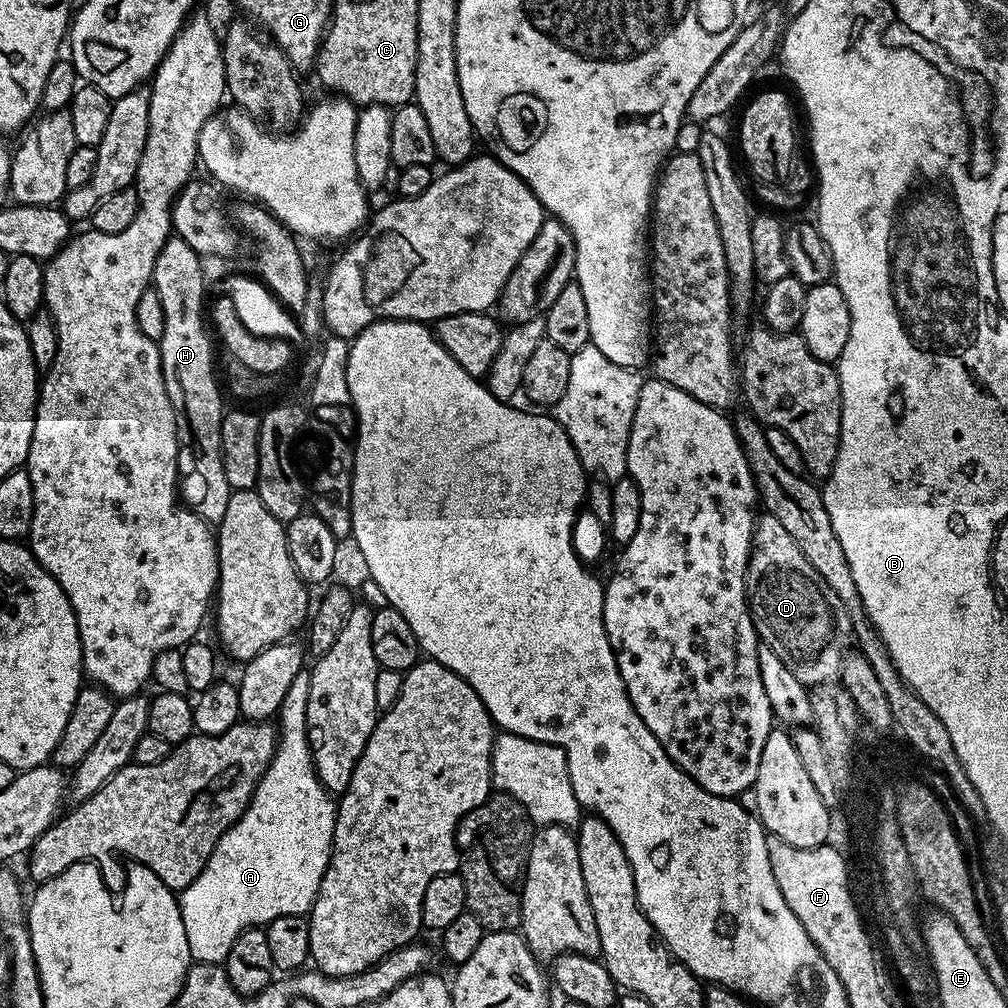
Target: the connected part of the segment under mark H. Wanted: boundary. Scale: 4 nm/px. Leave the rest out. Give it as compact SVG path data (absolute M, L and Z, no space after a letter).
M173 234L164 243L154 262L151 287L156 289L158 298L162 298L162 314L166 314L166 330L162 330L162 338L158 343L166 394L176 415L176 439L180 441L176 455L178 496L209 526L218 526L222 522L222 514L226 514L226 502L230 502L233 488L226 480L226 470L223 469L220 431L226 405L224 406L224 400L220 397L216 376L212 373L212 344L208 341L209 329L206 327L206 300L204 304L204 268L200 264L203 264L200 255L190 246L186 246L183 238Z

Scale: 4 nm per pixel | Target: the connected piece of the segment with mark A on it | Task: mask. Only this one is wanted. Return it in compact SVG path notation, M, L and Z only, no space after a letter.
M302 671L298 674L298 678L294 678L294 682L290 682L290 690L286 690L286 698L282 702L278 713L278 747L270 766L266 770L266 774L262 774L262 778L254 790L252 801L246 806L243 814L226 830L226 834L222 834L222 838L218 838L218 842L214 846L206 866L198 874L198 878L194 878L194 882L190 882L190 886L186 886L179 893L182 926L186 926L186 942L190 942L190 954L197 964L223 965L224 959L230 954L230 946L234 946L234 938L238 938L238 934L242 934L247 928L267 926L270 921L279 916L307 916L312 911L312 904L316 901L316 895L318 894L318 886L326 874L328 863L332 857L337 801L334 799L333 793L322 786L322 782L316 777L316 771L314 770L312 751L308 745L308 735L306 734L306 702L309 698L310 675L307 671Z

